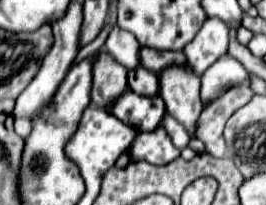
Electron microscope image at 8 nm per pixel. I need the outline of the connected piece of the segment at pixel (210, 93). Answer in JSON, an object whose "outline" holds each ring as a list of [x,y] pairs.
{"outline":[[[229,54],[221,56],[201,76],[201,100],[203,100],[203,104],[209,104],[215,98],[219,98],[227,84],[241,82],[245,78],[247,78],[247,72],[235,58],[231,58]]]}

